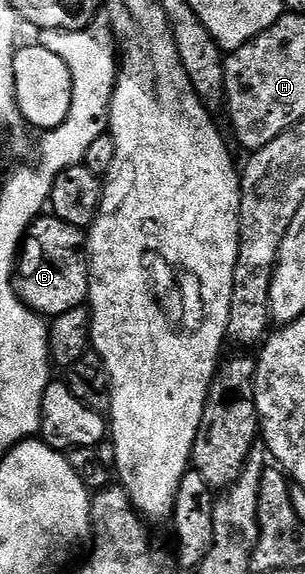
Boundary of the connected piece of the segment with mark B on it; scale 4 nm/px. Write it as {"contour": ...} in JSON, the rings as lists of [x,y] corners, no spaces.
{"contour":[[[36,219],[27,228],[17,256],[19,298],[40,316],[54,317],[64,315],[74,307],[84,306],[88,302],[90,290],[89,256],[85,250],[84,232],[64,219]]]}

